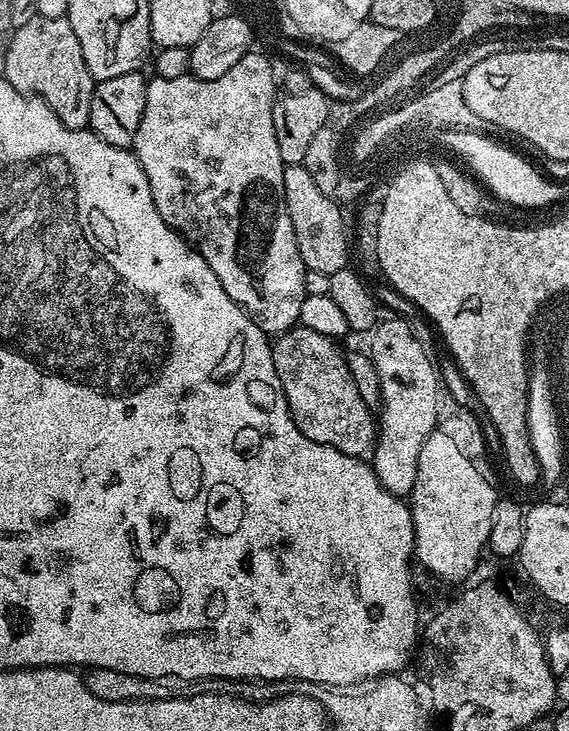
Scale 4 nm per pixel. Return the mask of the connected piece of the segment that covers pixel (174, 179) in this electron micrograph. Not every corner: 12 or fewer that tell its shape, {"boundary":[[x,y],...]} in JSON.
{"boundary":[[259,50],[156,76],[134,151],[154,206],[265,334],[302,254]]}

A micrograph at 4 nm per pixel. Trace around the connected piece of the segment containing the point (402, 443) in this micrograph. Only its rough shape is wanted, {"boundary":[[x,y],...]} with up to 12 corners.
{"boundary":[[381,319],[370,463],[408,498],[436,430],[436,368],[404,320]]}

